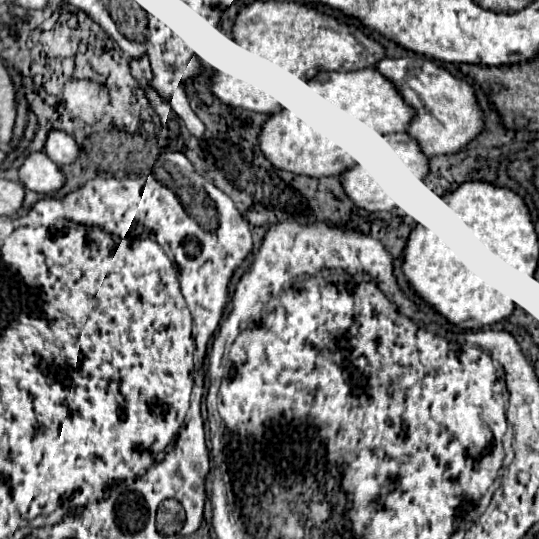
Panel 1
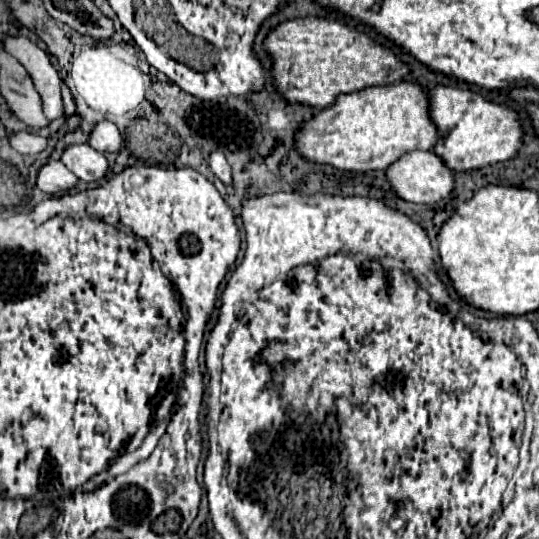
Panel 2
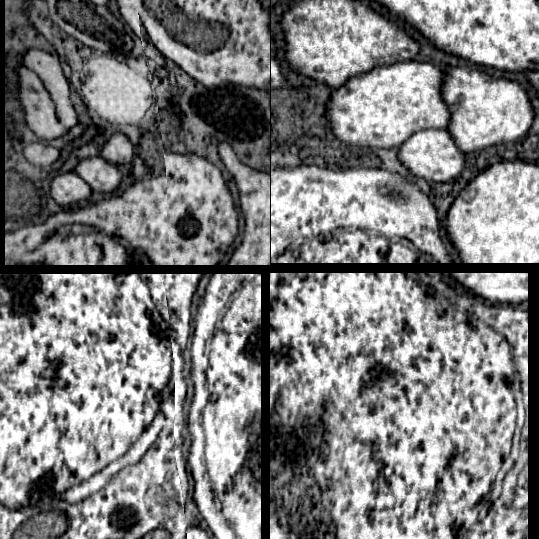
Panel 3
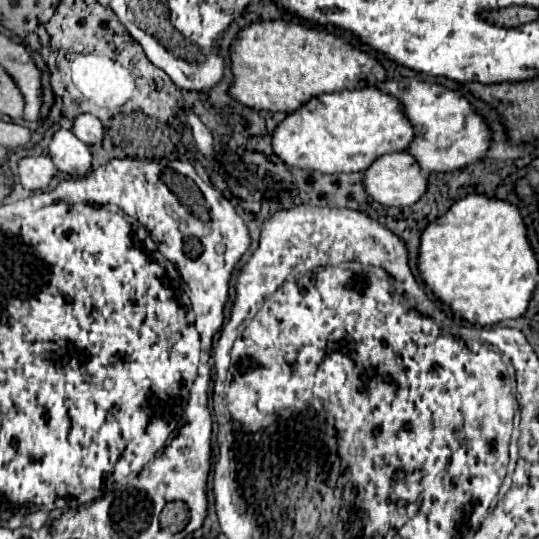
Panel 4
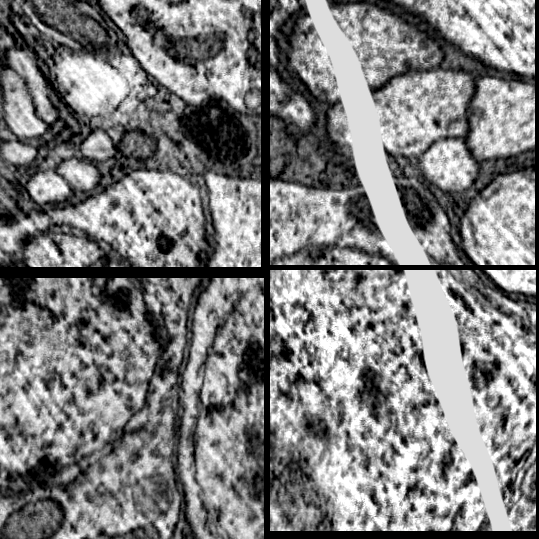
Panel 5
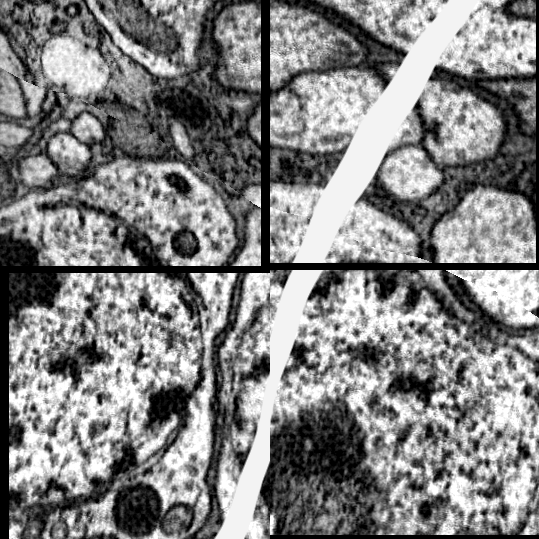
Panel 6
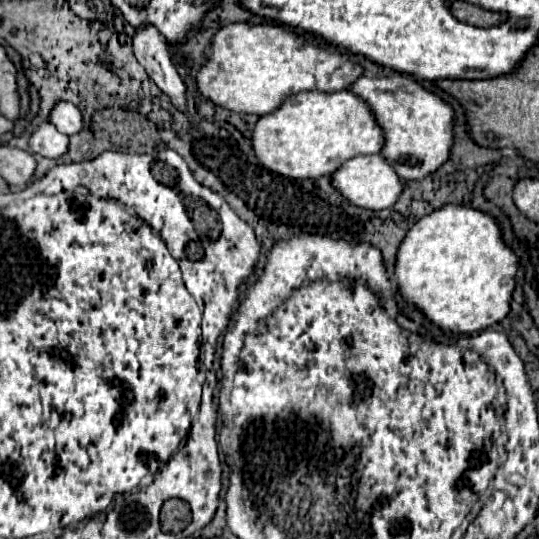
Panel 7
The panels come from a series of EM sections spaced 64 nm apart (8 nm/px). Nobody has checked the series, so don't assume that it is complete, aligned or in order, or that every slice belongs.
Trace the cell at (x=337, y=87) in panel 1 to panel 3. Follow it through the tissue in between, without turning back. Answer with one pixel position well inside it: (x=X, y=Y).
(x=380, y=109)

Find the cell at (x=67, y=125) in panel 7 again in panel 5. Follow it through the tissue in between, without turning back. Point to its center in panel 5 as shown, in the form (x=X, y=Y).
(x=99, y=147)

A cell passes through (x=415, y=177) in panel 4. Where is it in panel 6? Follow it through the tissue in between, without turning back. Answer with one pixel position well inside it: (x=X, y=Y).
(x=409, y=175)

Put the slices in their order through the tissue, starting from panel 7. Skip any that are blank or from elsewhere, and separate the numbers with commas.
7, 1, 4, 6, 2, 3, 5

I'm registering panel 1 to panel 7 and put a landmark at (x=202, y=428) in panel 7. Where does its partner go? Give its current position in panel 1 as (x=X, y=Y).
(x=194, y=433)

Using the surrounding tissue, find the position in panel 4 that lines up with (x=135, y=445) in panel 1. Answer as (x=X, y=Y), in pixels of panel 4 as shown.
(x=138, y=446)

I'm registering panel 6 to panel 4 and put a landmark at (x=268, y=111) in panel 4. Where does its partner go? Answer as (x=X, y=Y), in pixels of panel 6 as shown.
(x=233, y=95)

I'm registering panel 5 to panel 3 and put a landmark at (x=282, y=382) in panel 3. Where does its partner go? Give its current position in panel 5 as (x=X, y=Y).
(x=281, y=388)

